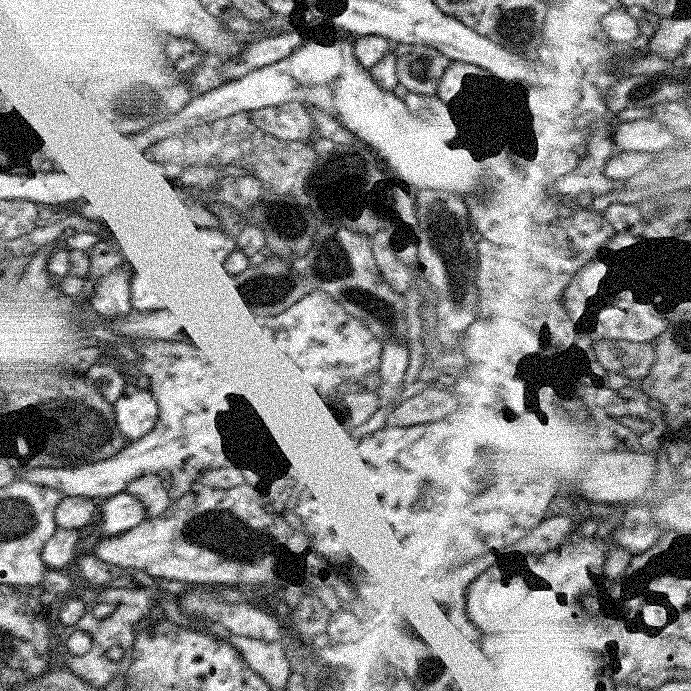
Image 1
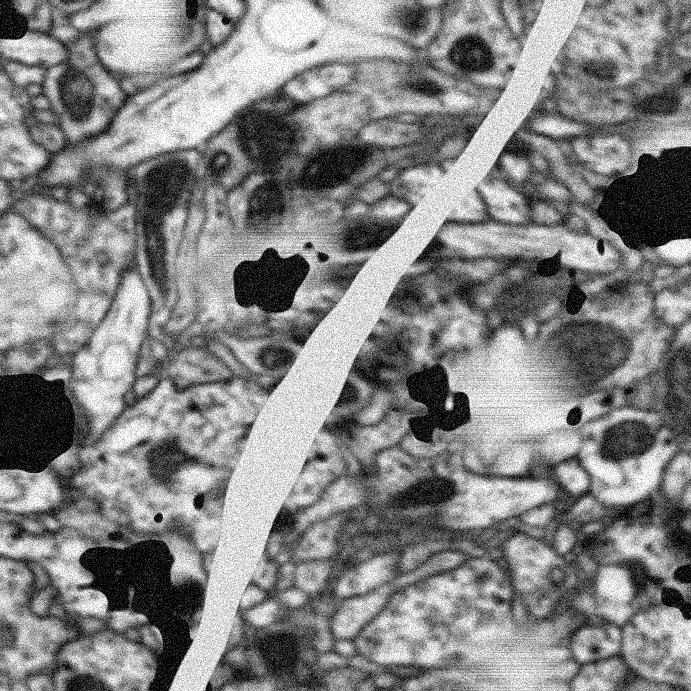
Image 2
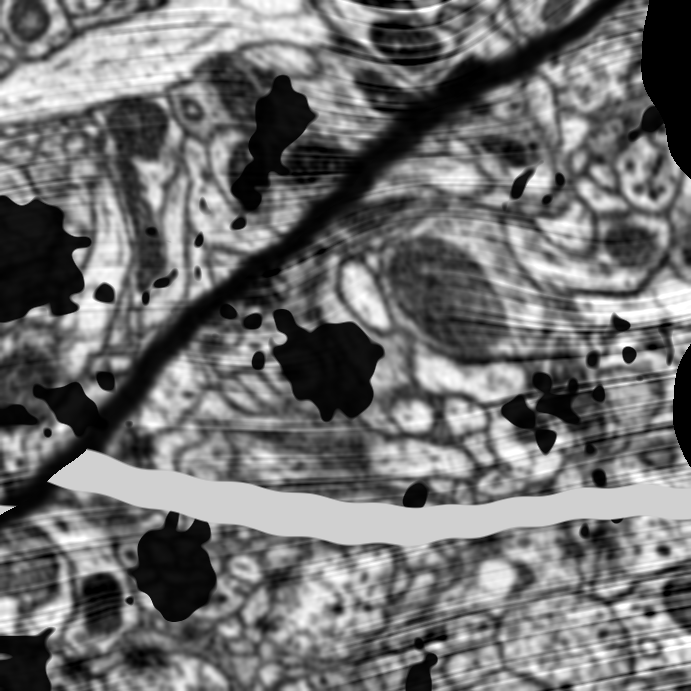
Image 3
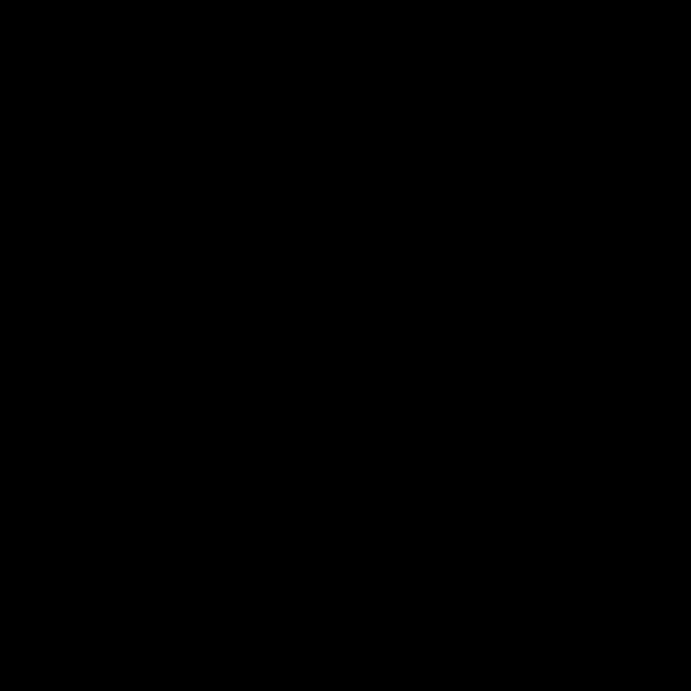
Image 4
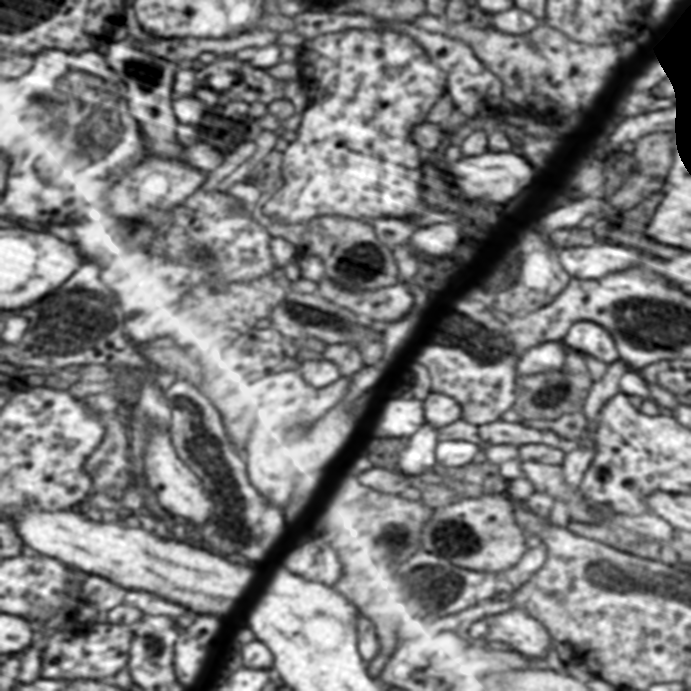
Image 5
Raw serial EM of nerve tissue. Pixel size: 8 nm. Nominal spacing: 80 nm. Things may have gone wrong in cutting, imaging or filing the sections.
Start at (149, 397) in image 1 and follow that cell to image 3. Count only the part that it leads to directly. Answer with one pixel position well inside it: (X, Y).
(361, 291)

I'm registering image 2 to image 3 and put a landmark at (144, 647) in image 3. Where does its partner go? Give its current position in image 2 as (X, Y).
(240, 664)

